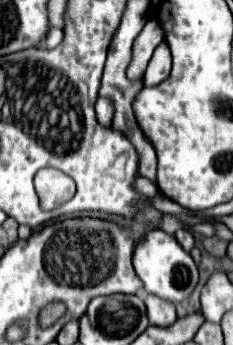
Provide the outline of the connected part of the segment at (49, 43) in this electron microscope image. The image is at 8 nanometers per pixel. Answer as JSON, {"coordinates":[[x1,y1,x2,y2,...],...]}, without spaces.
{"coordinates":[[50,28,46,38,38,44,38,48,54,48,54,46,58,46,62,42,62,38,64,38,64,32,60,28]]}

